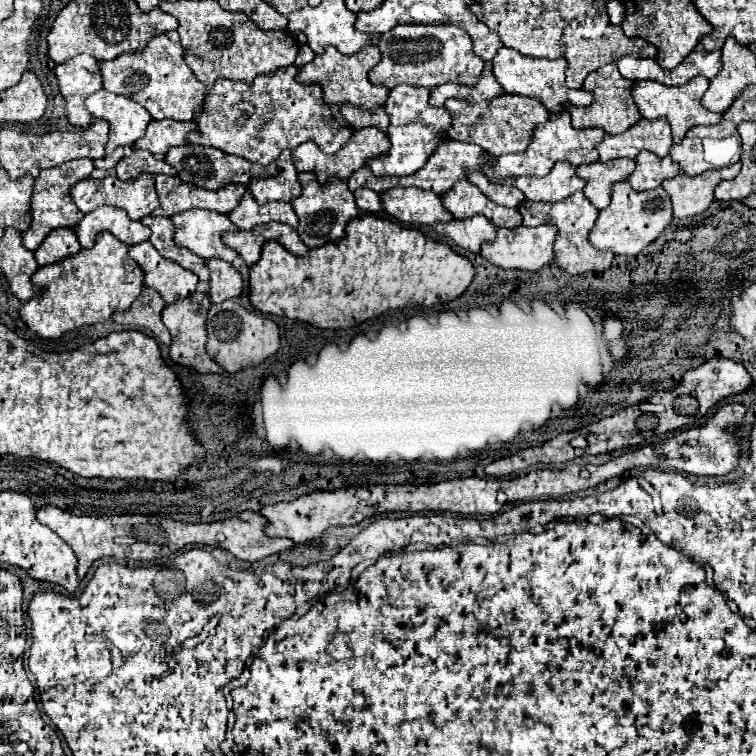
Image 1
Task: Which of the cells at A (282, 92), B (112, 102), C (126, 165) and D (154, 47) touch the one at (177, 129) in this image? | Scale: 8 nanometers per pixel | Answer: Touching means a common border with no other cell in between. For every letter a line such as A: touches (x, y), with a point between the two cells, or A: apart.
A: touches (192, 131)
B: touches (144, 134)
C: touches (148, 151)
D: touches (173, 119)

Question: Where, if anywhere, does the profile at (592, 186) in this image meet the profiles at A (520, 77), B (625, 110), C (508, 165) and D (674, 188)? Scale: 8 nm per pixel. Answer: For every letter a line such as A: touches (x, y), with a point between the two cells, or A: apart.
A: apart
B: apart
C: touches (587, 163)
D: apart

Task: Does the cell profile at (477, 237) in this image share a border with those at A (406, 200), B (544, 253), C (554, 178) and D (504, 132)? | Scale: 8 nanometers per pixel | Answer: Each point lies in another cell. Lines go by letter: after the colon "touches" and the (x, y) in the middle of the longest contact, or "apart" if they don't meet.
A: touches (442, 222)
B: touches (488, 241)
C: apart
D: apart

